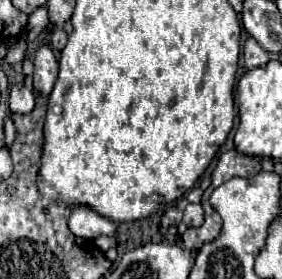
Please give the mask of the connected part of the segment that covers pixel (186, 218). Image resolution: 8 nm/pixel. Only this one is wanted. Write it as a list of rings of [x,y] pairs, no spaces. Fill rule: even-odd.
[[[189,203],[185,207],[185,211],[183,211],[183,223],[187,227],[201,227],[201,223],[203,223],[203,209],[201,209],[201,205]]]

